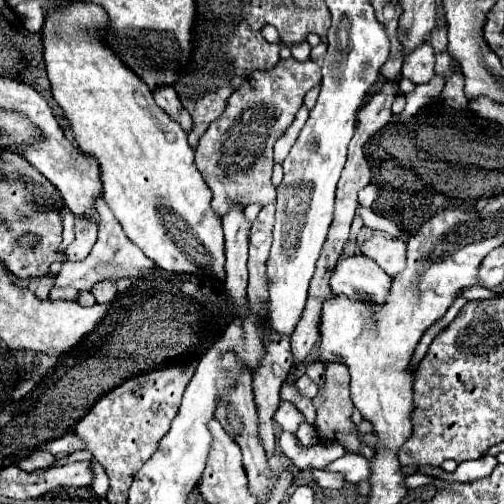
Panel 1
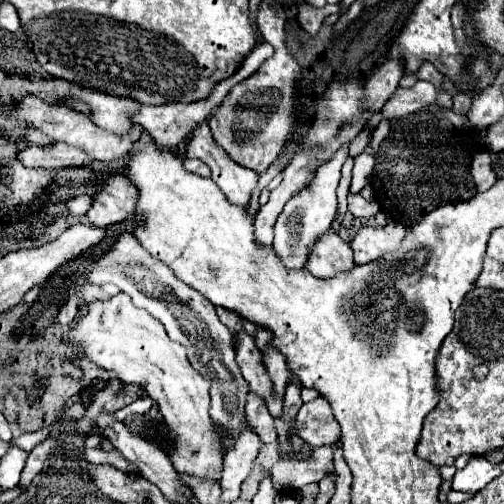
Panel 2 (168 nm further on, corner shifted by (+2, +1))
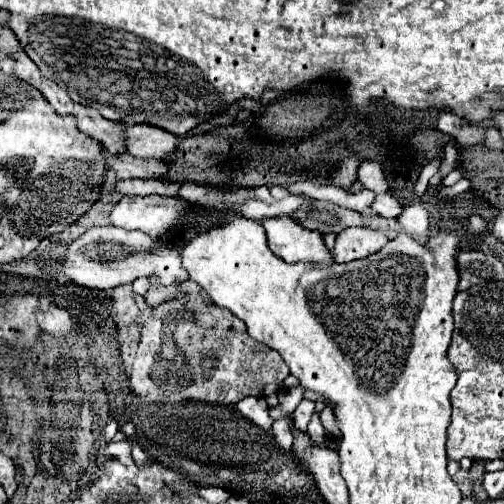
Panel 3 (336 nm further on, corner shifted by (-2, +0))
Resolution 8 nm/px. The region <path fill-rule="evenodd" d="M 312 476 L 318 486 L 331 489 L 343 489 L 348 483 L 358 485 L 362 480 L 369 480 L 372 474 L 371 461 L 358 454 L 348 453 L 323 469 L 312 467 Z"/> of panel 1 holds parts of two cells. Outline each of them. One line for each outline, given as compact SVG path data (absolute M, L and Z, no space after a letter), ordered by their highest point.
M348 453L323 468L326 472L340 472L344 474L347 482L358 485L362 480L369 480L372 474L371 461L358 454Z
M312 467L312 476L318 486L331 489L343 489L347 482L344 474L340 472L326 472L323 469L317 469Z

